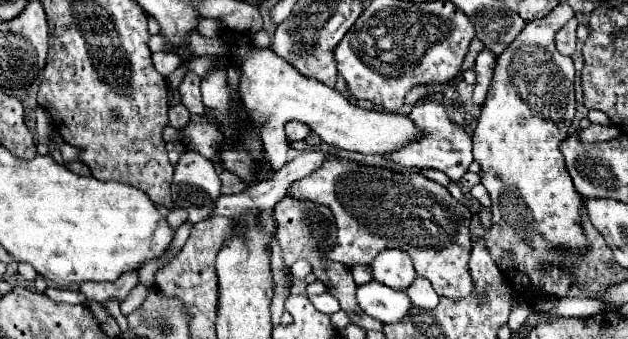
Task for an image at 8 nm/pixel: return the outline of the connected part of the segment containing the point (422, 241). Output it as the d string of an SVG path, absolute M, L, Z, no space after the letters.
M327 155L323 161L323 167L313 171L311 175L295 181L289 189L289 193L295 199L307 199L319 205L325 205L333 211L335 223L337 223L337 247L333 247L327 255L327 259L343 263L345 267L355 265L371 265L375 255L383 249L403 249L413 259L415 271L419 277L425 277L431 281L433 289L441 297L449 297L453 301L459 301L467 295L471 295L473 281L469 275L469 255L471 255L471 243L469 243L469 221L471 211L451 197L451 193L419 175L419 173L397 173L387 167L369 167L361 165L357 161L339 157L339 155Z

